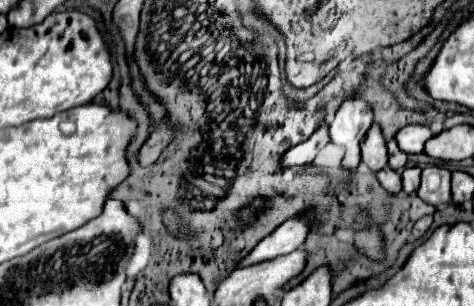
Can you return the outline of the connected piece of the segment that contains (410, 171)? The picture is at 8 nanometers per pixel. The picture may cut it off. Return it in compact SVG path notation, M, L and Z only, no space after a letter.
M405 168L401 172L403 176L403 192L411 194L419 188L419 178L421 178L421 168Z

